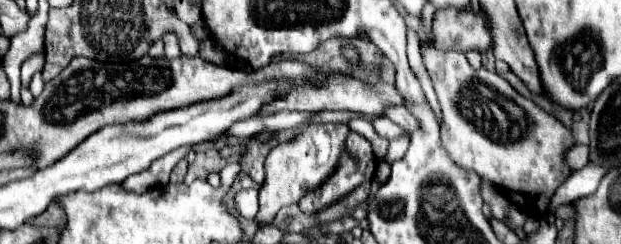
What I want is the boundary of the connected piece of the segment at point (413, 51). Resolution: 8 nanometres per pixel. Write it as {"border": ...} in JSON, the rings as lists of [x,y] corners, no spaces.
{"border":[[[410,29],[407,31],[407,56],[410,67],[414,71],[418,81],[421,84],[423,92],[431,105],[436,120],[439,125],[442,123],[442,113],[440,110],[440,105],[435,94],[432,81],[430,76],[423,64],[423,60],[420,53],[420,38],[416,33]]]}

